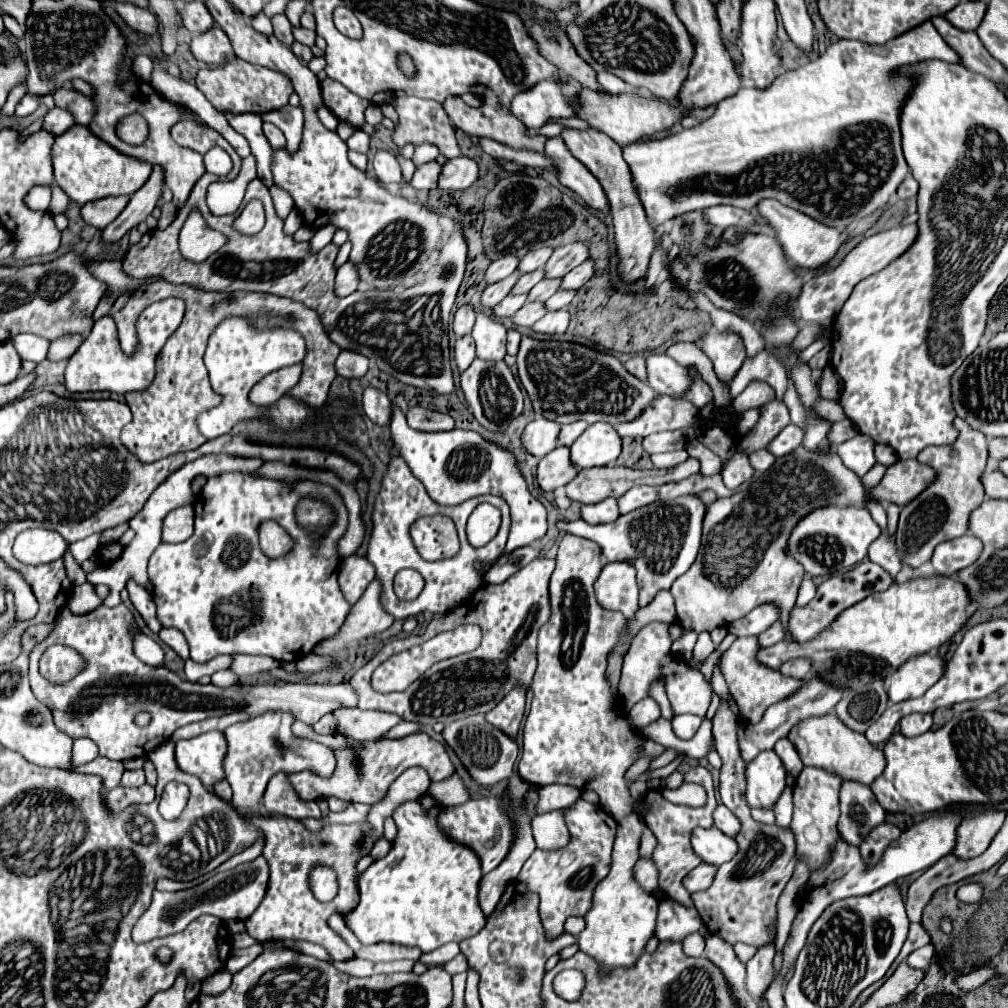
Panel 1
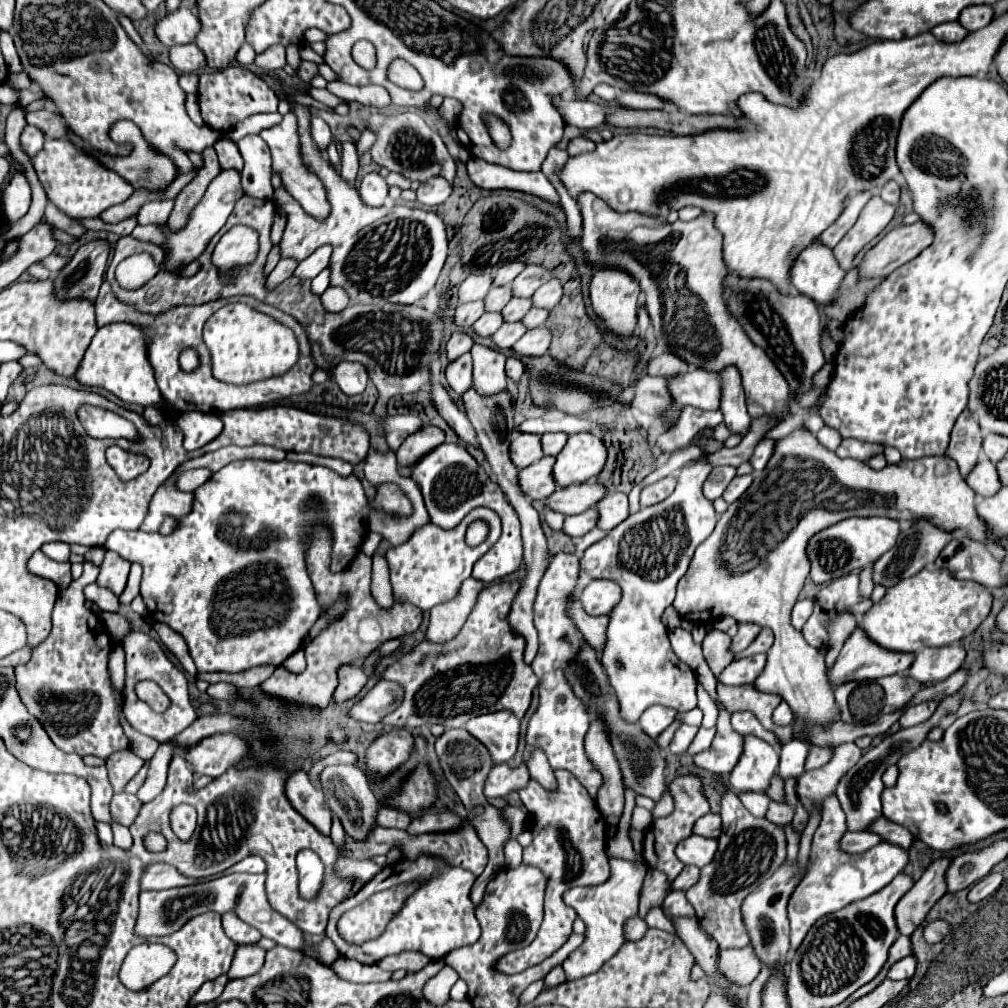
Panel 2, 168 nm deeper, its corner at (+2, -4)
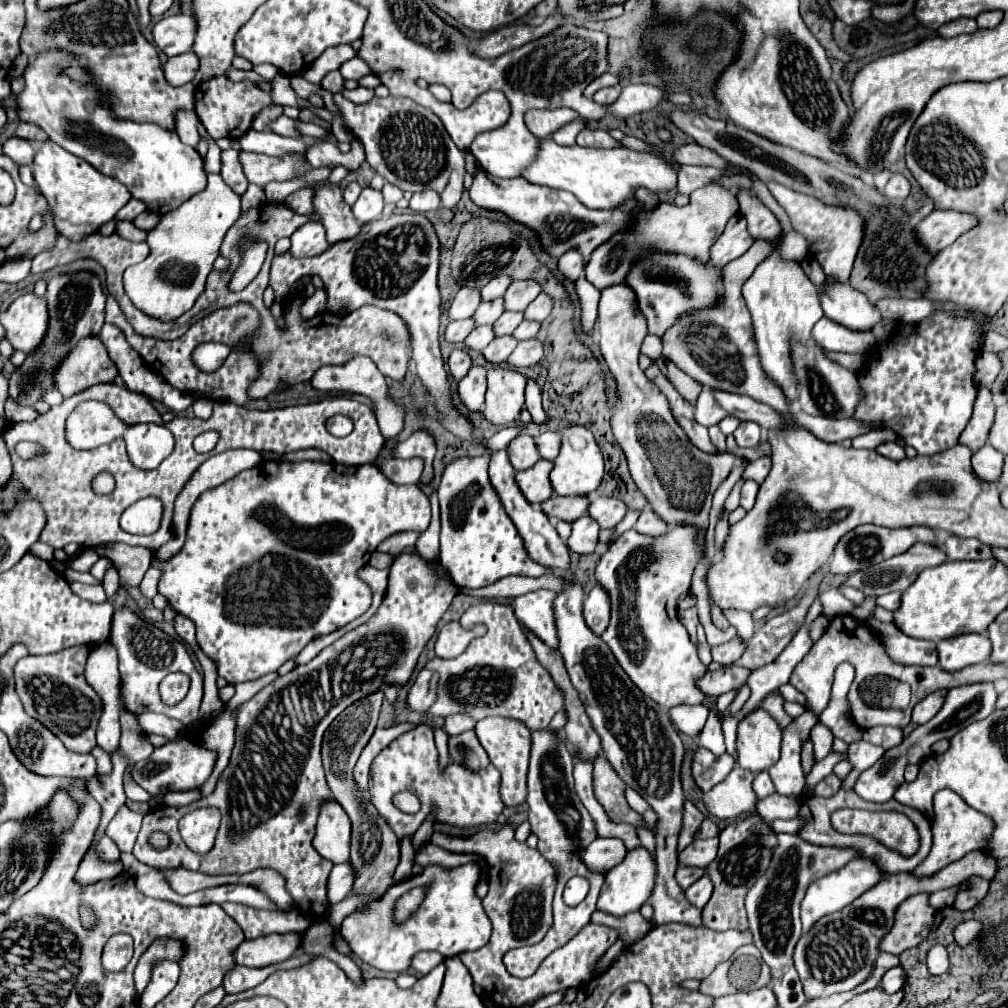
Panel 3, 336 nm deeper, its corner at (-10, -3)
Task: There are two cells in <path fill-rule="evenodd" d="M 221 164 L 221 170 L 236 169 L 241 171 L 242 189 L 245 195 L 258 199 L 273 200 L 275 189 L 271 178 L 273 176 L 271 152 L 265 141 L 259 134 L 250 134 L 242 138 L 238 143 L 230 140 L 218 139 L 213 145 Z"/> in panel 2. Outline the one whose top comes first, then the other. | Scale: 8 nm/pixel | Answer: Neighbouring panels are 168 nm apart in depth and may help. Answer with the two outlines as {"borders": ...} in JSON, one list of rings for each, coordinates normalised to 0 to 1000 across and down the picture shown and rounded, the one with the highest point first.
{"borders":[[[[257,133],[244,134],[235,145],[241,157],[239,181],[243,193],[271,198],[270,155],[262,138]]],[[[219,137],[215,139],[215,142],[212,142],[211,147],[215,151],[220,170],[227,168],[239,170],[239,167],[241,167],[241,157],[235,142]]]]}

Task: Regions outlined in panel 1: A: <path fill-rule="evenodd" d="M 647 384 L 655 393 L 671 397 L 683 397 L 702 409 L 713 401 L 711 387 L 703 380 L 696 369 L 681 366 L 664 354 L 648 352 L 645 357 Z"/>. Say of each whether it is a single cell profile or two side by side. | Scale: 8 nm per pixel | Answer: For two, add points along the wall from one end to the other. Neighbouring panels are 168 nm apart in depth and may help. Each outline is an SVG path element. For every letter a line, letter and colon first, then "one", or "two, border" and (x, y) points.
A: two, border (691, 368), (690, 372), (694, 381), (690, 389), (682, 396)

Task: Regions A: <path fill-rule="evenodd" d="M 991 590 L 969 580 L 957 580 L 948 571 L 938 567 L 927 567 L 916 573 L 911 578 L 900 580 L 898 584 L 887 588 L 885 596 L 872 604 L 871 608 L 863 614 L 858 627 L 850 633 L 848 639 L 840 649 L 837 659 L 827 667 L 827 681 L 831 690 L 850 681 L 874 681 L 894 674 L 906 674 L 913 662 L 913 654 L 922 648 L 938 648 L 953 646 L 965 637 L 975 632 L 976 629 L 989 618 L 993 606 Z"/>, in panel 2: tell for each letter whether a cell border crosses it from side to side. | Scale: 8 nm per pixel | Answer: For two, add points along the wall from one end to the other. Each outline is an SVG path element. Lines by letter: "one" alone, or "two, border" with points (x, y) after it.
A: two, border (859, 626), (871, 640), (882, 647), (891, 651), (903, 651), (912, 654)

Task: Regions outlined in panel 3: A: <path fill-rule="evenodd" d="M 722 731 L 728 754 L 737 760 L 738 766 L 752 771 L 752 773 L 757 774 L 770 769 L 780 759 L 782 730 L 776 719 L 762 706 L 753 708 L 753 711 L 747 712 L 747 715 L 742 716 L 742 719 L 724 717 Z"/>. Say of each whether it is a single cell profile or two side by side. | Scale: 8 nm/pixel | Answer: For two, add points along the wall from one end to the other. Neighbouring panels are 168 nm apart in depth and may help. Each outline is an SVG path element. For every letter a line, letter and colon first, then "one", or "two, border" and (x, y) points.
A: two, border (739, 719), (736, 726), (735, 741), (737, 759)

